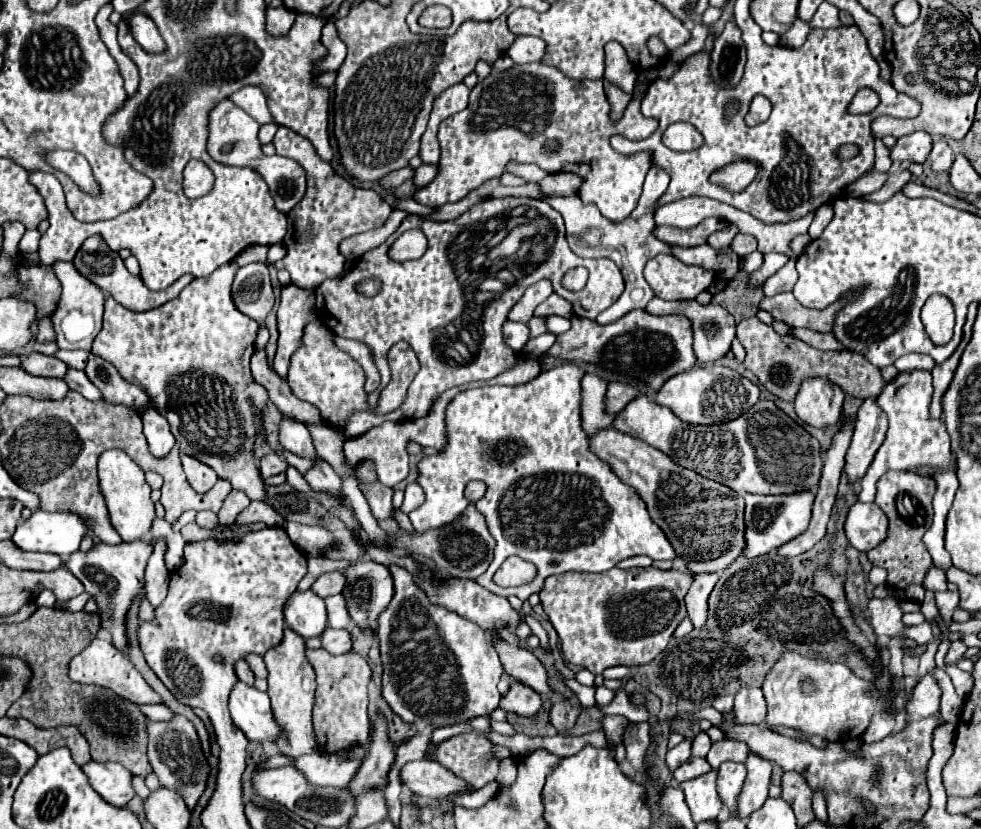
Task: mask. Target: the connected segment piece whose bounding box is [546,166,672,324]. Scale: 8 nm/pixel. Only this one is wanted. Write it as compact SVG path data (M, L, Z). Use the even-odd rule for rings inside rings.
M652 166L648 170L648 174L646 174L644 192L640 196L640 202L638 202L636 210L628 216L628 220L622 220L620 224L612 224L610 220L604 220L604 216L600 214L596 204L584 204L578 194L556 196L556 198L546 200L554 210L560 210L560 214L562 214L562 218L566 222L566 240L568 240L568 244L570 244L574 254L578 254L582 258L594 258L598 254L614 258L623 274L626 290L622 292L622 296L608 310L598 314L598 318L596 318L598 324L614 322L616 318L624 316L626 312L630 312L634 308L646 308L646 304L654 298L654 292L648 286L648 282L644 280L642 270L644 270L644 266L646 266L646 262L650 258L654 258L658 254L672 254L672 252L668 252L666 244L660 242L654 236L654 224L652 224L652 216L654 216L652 208L654 208L656 200L666 192L668 184L670 184L670 176L664 170ZM596 222L602 222L602 224L596 224Z

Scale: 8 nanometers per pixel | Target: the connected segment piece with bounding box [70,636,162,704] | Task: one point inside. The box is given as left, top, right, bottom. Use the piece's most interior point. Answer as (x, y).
(99, 663)

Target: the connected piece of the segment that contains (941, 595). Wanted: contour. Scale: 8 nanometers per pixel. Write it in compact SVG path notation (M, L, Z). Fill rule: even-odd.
M936 592L936 608L940 612L944 628L948 628L952 624L952 614L958 608L958 592Z

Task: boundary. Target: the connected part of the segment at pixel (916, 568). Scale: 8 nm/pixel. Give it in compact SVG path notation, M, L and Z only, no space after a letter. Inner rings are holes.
M890 470L878 480L876 486L876 504L888 516L888 534L868 552L868 560L874 566L888 570L888 584L892 588L906 588L912 582L922 584L926 570L932 566L932 558L922 544L922 534L932 524L932 496L936 482L930 476L920 476L916 472Z

